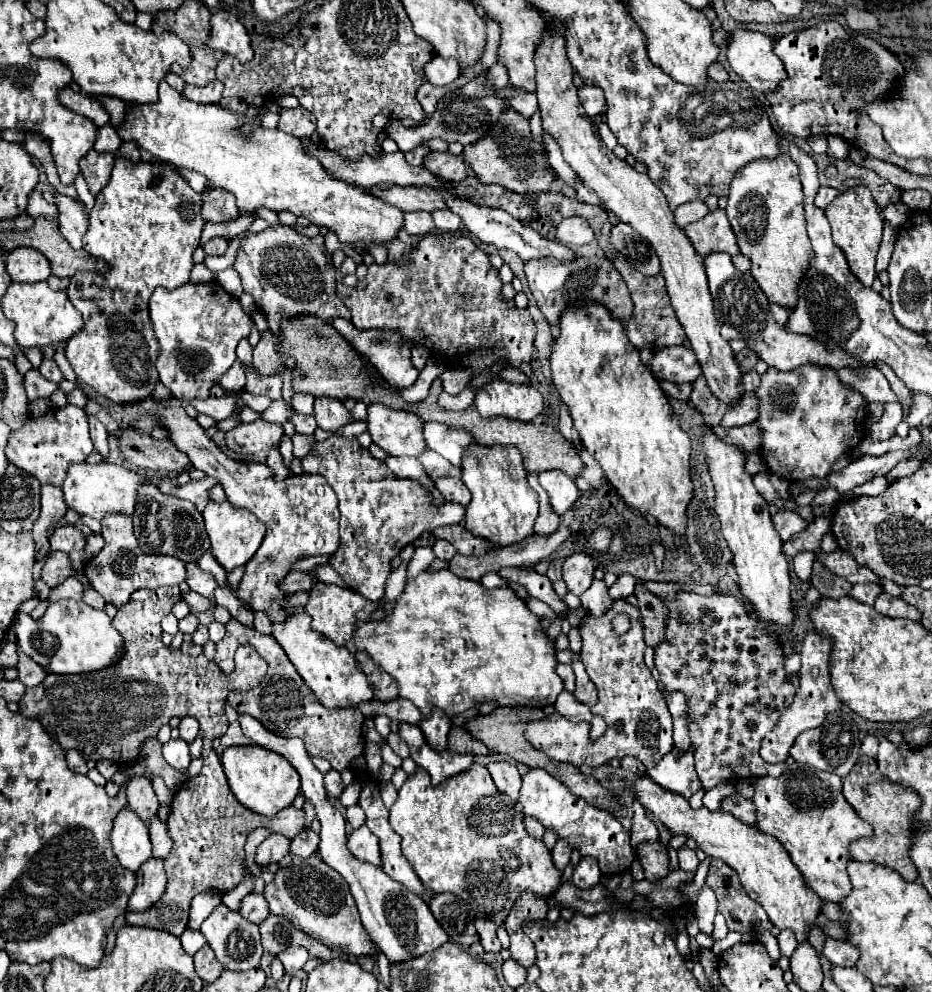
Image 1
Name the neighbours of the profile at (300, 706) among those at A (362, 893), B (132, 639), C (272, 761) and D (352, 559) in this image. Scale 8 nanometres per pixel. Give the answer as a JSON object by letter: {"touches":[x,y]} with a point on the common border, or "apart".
{"A":{"touches":[275,733]},"B":{"touches":[233,667]},"C":"apart","D":"apart"}

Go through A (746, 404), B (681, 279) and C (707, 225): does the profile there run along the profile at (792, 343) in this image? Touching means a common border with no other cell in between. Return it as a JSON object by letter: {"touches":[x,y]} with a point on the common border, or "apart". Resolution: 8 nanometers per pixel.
{"A":"apart","B":{"touches":[712,301]},"C":{"touches":[720,251]}}

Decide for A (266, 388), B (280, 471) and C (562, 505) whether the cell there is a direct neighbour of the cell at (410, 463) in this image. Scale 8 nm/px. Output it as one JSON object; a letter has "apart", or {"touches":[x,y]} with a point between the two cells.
{"A":"apart","B":"apart","C":"apart"}

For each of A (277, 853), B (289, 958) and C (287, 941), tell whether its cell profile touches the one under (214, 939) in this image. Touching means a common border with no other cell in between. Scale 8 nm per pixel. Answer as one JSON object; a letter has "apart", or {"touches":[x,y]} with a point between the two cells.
{"A":"apart","B":"apart","C":{"touches":[260,938]}}

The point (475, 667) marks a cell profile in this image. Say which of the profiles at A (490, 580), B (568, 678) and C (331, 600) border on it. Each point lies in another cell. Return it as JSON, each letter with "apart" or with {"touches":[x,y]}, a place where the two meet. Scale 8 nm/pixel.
{"A":{"touches":[493,587]},"B":{"touches":[559,676]},"C":{"touches":[355,624]}}

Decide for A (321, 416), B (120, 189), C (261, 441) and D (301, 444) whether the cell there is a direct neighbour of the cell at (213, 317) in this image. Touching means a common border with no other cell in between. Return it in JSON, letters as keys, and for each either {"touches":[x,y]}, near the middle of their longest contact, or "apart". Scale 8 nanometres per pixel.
{"A":"apart","B":{"touches":[152,325]},"C":"apart","D":"apart"}

